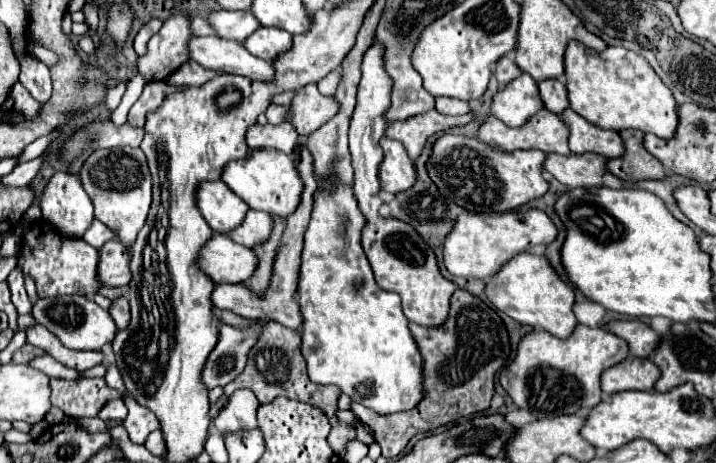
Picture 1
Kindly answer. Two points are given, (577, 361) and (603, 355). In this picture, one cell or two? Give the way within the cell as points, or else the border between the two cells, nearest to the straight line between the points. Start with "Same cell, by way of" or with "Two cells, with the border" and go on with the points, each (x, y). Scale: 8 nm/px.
Same cell, by way of (591, 365)

